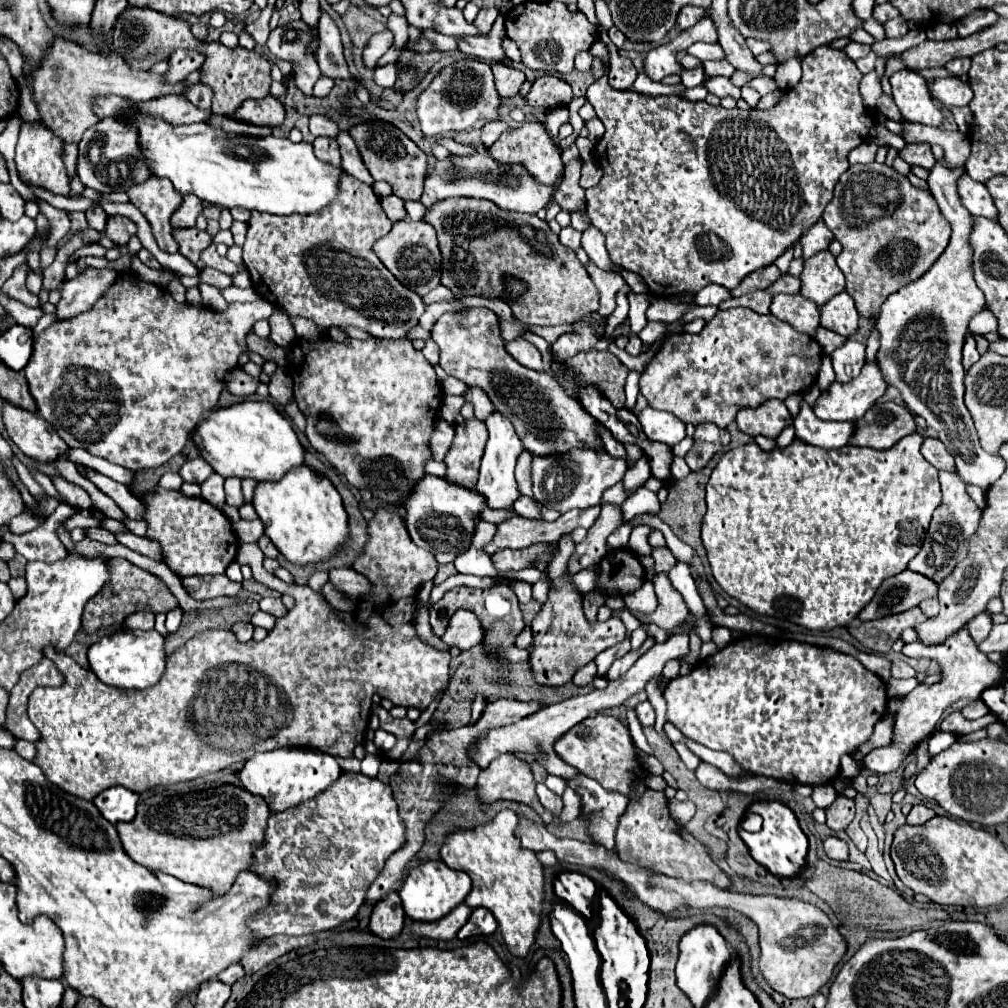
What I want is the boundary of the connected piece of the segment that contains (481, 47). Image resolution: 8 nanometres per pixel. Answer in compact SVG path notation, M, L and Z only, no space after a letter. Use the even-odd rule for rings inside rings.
M499 14L495 20L491 32L487 36L473 36L473 38L457 38L459 50L483 60L495 60L495 62L505 62L503 48L499 44L501 36L505 36L505 26L503 26L505 16Z

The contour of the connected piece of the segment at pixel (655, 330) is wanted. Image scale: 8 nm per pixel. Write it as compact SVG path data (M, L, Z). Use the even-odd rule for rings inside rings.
M647 322L646 326L638 334L639 338L641 338L641 341L643 342L642 351L665 335L667 325L668 324L665 322Z

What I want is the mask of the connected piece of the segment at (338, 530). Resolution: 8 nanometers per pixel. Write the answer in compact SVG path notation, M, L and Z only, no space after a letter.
M301 466L285 474L279 482L261 482L251 502L265 526L265 536L293 564L323 564L335 558L349 540L349 516L333 484Z

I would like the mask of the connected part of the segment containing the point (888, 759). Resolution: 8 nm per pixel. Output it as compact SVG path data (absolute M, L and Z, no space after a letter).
M963 626L961 630L953 632L945 642L941 644L923 644L923 642L911 642L905 644L903 648L905 656L923 656L929 660L935 660L941 668L941 680L937 684L931 686L917 686L913 692L909 692L901 702L897 700L889 700L889 712L895 714L895 734L893 734L893 742L885 748L875 748L871 750L865 758L863 758L863 766L869 768L871 772L877 774L887 774L899 768L901 760L913 750L913 746L917 746L927 734L933 732L935 724L941 720L943 712L955 700L959 698L977 698L981 696L981 692L987 688L999 685L1004 678L1006 669L1003 662L993 663L988 656L977 650L977 642L971 638L967 626Z

